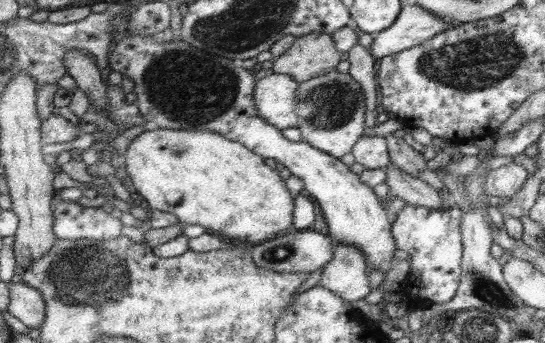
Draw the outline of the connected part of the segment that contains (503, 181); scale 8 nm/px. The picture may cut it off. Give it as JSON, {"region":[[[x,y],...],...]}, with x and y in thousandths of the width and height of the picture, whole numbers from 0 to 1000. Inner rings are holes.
{"region":[[[939,469],[934,481],[899,496],[886,531],[892,574],[912,583],[939,577],[958,548],[969,504],[958,481]]]}

